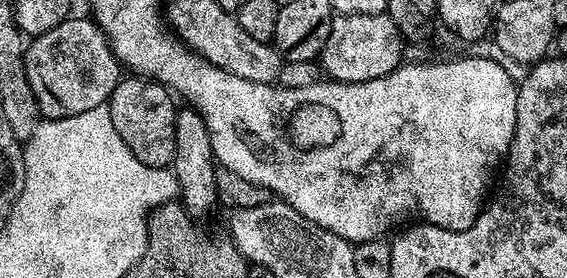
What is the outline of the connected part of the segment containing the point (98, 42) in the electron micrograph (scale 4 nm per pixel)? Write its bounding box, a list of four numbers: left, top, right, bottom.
[24,17,122,119]

